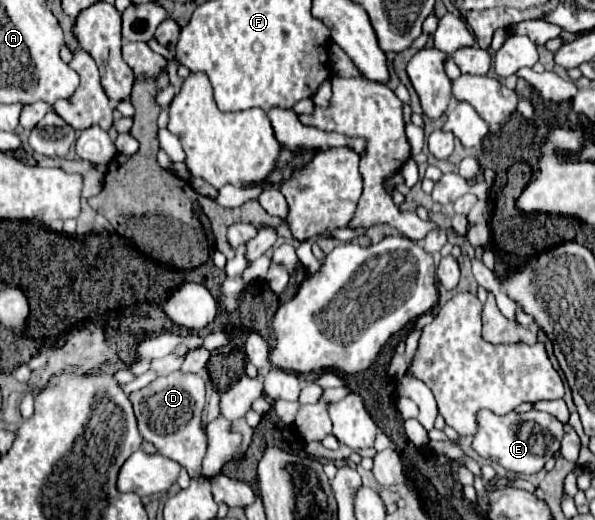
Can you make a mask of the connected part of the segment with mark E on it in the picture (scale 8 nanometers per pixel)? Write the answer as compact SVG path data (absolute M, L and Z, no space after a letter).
M492 411L478 413L478 433L474 435L472 447L478 455L500 463L504 469L516 475L532 475L538 473L544 463L558 453L560 441L564 437L564 425L550 413L544 411L528 411L528 413L506 413L494 415Z

